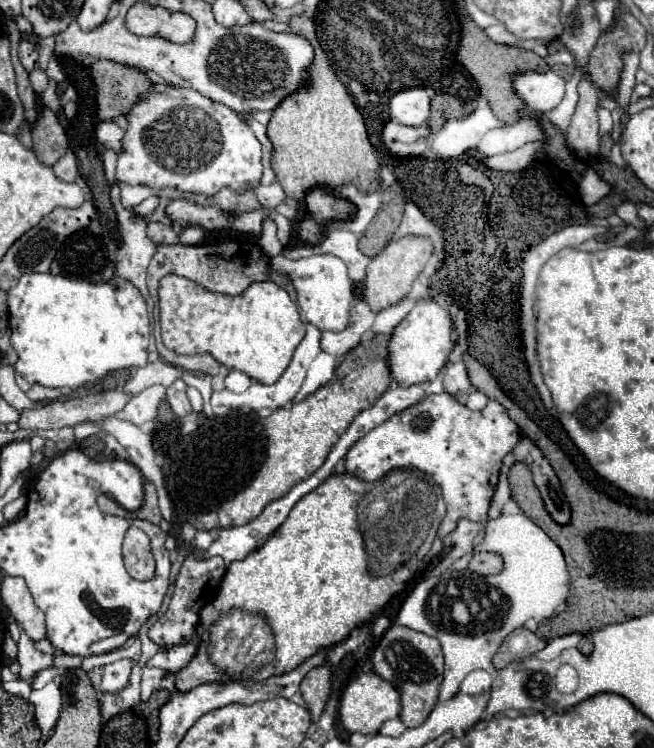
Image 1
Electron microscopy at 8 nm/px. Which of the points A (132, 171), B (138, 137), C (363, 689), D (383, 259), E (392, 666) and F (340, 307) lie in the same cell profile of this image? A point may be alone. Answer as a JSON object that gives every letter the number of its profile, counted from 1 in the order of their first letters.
{"A":1,"B":1,"C":2,"D":3,"E":4,"F":5}

